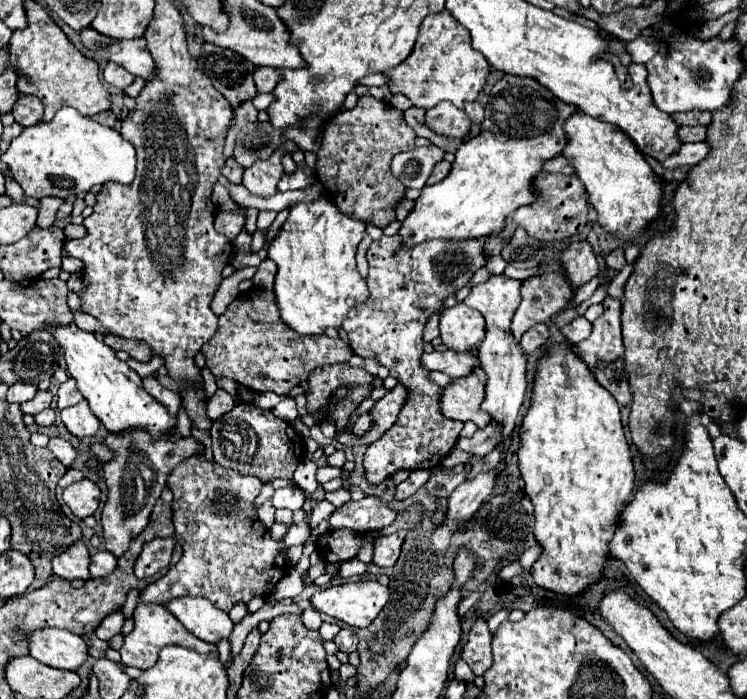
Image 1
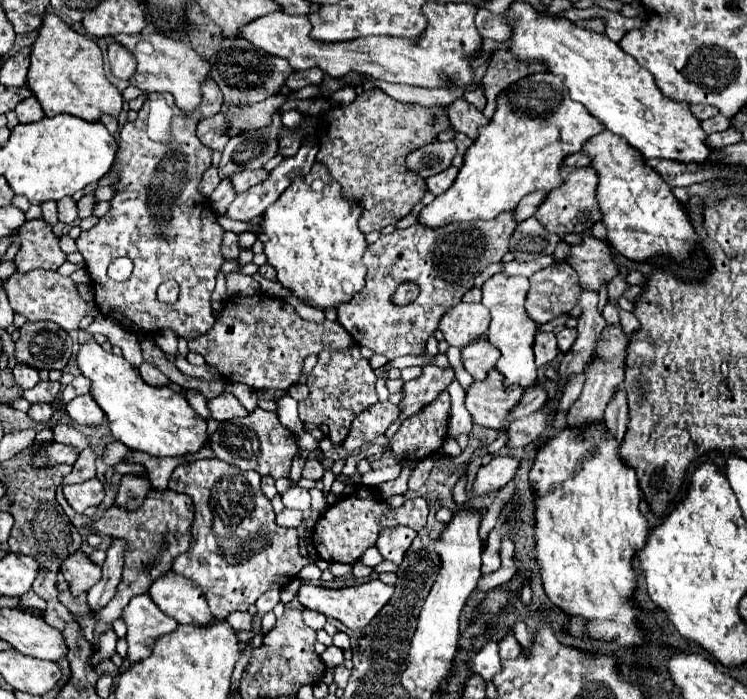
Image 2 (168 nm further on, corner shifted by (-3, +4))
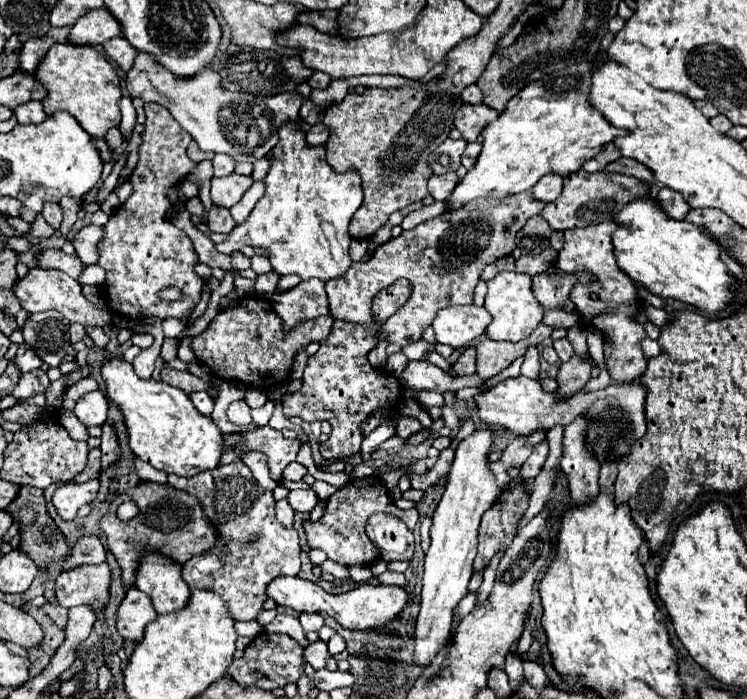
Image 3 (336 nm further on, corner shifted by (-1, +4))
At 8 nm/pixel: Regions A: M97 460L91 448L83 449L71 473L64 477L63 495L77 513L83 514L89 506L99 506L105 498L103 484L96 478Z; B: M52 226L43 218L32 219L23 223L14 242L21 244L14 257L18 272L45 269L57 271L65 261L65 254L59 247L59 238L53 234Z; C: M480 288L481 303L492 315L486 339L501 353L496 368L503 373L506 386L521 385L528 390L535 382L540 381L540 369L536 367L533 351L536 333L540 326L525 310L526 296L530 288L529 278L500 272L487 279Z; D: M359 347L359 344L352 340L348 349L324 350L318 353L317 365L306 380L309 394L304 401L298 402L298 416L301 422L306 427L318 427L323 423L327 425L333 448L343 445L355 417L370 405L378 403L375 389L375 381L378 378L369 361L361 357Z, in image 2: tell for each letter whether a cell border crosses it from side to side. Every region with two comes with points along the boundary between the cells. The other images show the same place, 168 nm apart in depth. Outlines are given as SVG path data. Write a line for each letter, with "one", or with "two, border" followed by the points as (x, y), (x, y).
A: two, border (95, 478), (88, 478), (78, 483), (63, 484)
B: one
C: one
D: one

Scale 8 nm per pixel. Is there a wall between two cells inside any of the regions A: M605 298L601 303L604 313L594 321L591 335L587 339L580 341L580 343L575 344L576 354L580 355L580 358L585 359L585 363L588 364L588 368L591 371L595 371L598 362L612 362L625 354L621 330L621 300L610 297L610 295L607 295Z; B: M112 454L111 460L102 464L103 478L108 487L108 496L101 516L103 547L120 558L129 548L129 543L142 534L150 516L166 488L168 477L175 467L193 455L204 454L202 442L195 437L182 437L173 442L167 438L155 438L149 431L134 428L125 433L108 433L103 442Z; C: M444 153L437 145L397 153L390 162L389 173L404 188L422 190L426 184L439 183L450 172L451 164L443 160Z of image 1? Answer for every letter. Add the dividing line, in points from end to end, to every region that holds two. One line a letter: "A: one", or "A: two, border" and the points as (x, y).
A: one
B: one
C: two, border (442, 160), (429, 172), (426, 179), (427, 183)

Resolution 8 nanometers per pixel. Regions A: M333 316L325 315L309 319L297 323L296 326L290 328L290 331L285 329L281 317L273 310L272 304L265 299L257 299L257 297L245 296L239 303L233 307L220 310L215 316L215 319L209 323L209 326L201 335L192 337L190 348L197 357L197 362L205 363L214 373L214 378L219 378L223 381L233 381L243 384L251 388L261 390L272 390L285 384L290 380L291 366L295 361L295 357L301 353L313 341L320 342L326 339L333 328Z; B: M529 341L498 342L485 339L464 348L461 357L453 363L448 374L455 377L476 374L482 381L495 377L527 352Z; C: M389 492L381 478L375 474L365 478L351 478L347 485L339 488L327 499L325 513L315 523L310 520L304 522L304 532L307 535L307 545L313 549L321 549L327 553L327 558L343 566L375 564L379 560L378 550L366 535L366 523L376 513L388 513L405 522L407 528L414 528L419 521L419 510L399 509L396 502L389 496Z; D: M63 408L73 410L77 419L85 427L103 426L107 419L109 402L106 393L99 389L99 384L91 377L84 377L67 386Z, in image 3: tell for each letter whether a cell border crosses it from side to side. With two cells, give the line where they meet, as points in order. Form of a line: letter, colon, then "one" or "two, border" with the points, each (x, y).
A: one
B: two, border (475, 346), (475, 360), (476, 373)
C: one
D: two, border (98, 389), (86, 392), (74, 404), (72, 409)

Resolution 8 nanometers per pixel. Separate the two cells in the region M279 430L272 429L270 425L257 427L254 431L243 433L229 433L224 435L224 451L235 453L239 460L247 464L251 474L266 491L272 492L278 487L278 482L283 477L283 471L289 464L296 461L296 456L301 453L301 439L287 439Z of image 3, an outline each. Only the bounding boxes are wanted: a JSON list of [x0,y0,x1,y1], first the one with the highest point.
[[224,425,301,482],[242,452,278,492]]

